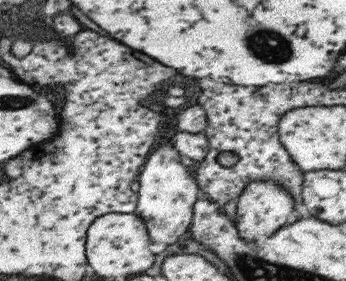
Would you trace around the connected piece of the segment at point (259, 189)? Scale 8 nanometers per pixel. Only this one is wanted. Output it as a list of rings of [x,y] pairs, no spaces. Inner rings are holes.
[[[255,180],[246,183],[241,190],[236,203],[234,224],[236,225],[239,237],[247,243],[269,237],[275,229],[279,229],[293,213],[294,199],[284,187],[278,186],[269,180]]]

